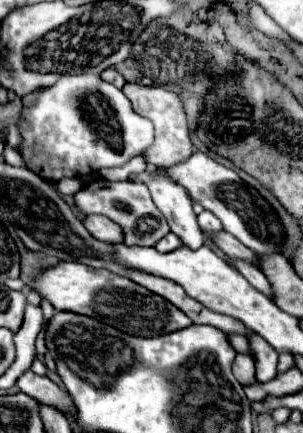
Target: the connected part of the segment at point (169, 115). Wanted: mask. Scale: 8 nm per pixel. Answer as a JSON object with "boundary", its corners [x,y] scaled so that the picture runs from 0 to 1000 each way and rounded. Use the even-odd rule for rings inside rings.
{"boundary":[[[416,194],[403,212],[436,236],[442,259],[455,259],[462,268],[482,268],[508,286],[508,333],[482,342],[482,351],[469,351],[482,374],[502,383],[568,383],[568,379],[620,370],[634,356],[634,328],[620,314],[614,263],[587,222],[521,199],[462,199],[462,194]]]}

